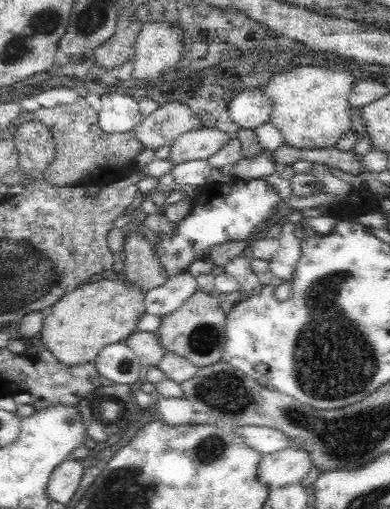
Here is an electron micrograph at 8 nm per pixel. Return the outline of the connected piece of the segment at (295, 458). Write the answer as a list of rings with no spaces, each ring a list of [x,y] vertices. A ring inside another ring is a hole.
[[[284,448],[270,455],[262,455],[256,468],[258,483],[268,490],[298,484],[310,471],[310,456],[300,448]]]

